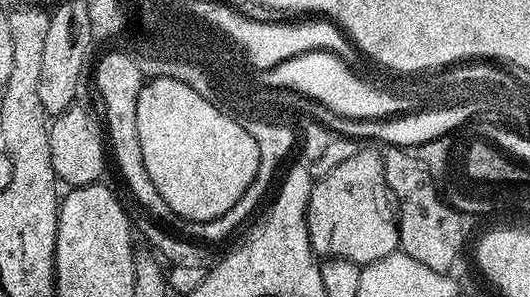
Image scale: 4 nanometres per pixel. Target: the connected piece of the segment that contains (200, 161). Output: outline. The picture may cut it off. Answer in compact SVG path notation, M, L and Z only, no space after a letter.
M155 76L144 83L137 98L137 134L141 138L145 170L175 218L183 216L179 218L192 218L197 222L221 218L221 214L233 210L241 194L249 190L249 182L253 182L259 169L259 151L252 135L197 94L197 90L173 77Z

